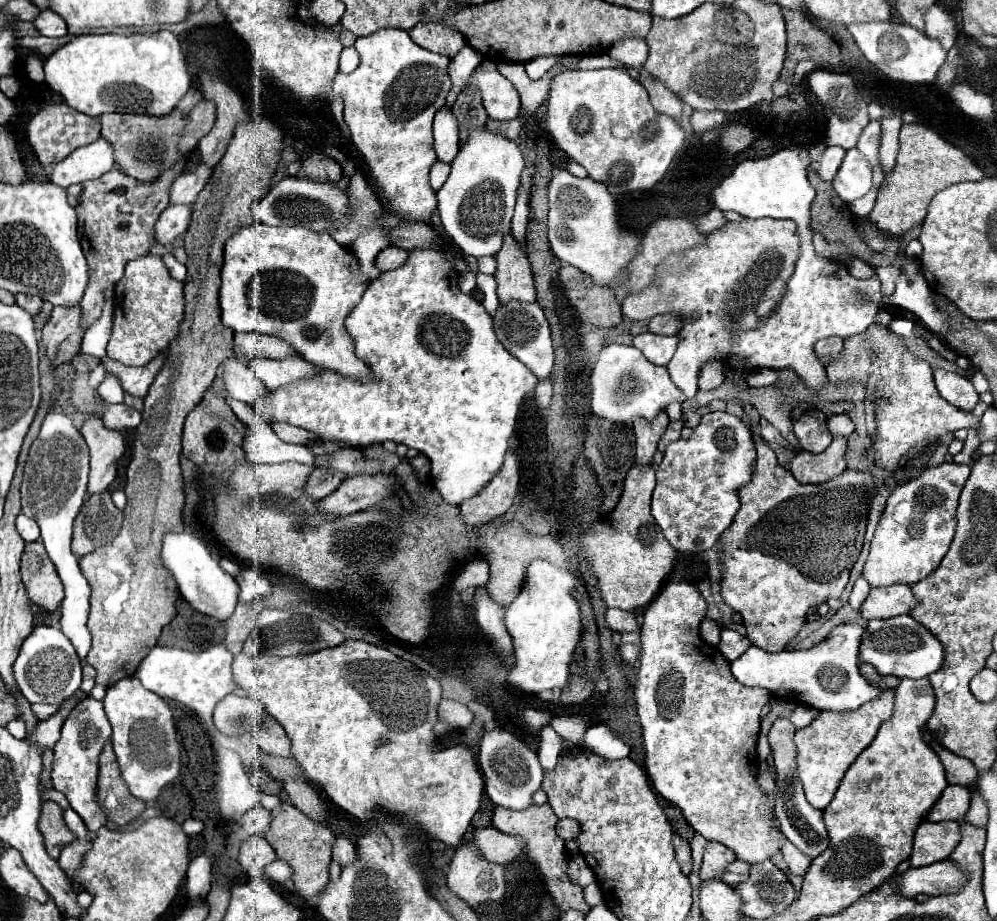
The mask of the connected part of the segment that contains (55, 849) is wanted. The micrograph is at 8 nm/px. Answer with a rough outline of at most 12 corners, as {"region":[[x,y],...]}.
{"region":[[45,800],[39,830],[47,854],[59,858],[73,834],[59,804]]}

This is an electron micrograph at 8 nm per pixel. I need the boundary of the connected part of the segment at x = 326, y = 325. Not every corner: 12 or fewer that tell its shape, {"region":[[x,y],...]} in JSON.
{"region":[[301,226],[225,244],[221,320],[373,380],[345,316],[369,278]]}

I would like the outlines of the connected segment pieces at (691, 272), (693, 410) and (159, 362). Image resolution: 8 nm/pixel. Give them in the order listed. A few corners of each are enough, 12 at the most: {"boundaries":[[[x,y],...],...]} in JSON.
{"boundaries":[[[747,218],[673,256],[631,320],[689,312],[667,370],[707,360],[769,316],[795,270],[793,220]],[[695,404],[683,414],[687,428],[695,428],[701,420],[699,408]],[[107,356],[107,372],[121,380],[125,392],[145,398],[165,358],[155,356],[145,366],[123,366]]]}

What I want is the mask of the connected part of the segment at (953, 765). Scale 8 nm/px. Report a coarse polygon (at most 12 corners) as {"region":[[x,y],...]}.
{"region":[[933,744],[947,782],[969,786],[979,778],[975,764]]}

